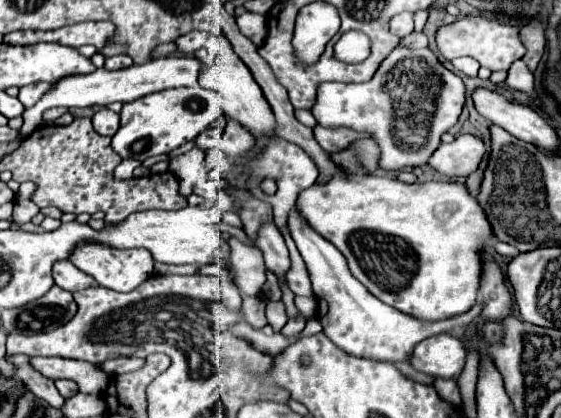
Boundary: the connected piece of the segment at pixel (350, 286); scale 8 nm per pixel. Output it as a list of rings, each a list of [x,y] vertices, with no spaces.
[[[295,209],[289,213],[289,231],[291,237],[307,265],[307,271],[311,275],[315,299],[317,299],[317,315],[323,325],[323,331],[329,335],[329,339],[341,347],[343,351],[355,355],[355,357],[369,357],[379,361],[407,361],[413,347],[439,333],[457,334],[464,329],[464,326],[475,321],[482,311],[483,304],[478,302],[468,312],[443,319],[443,321],[423,321],[415,319],[407,313],[397,311],[395,307],[389,307],[375,299],[349,271],[345,257],[341,251],[323,239],[317,231],[309,227],[309,223],[303,219],[303,215]]]

